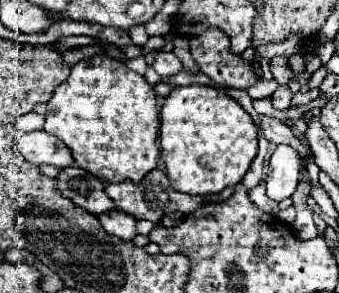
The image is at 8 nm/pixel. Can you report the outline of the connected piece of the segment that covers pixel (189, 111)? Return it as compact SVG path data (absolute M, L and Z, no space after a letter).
M205 85L175 87L161 107L159 143L173 189L205 197L221 193L243 179L257 155L257 127L237 101L217 89Z

